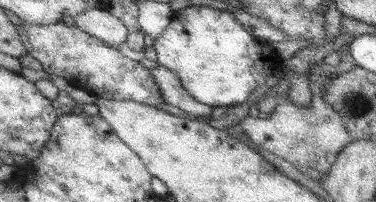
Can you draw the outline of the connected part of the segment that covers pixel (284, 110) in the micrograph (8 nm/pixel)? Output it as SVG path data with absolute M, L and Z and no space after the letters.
M311 65L309 77L314 95L309 106L298 105L287 98L266 120L248 117L240 123L245 134L257 145L282 156L320 182L323 182L324 176L332 171L342 150L355 140L350 128L346 126L346 119L335 105L326 99L328 84L335 75L337 74L323 69L317 70L316 65Z

